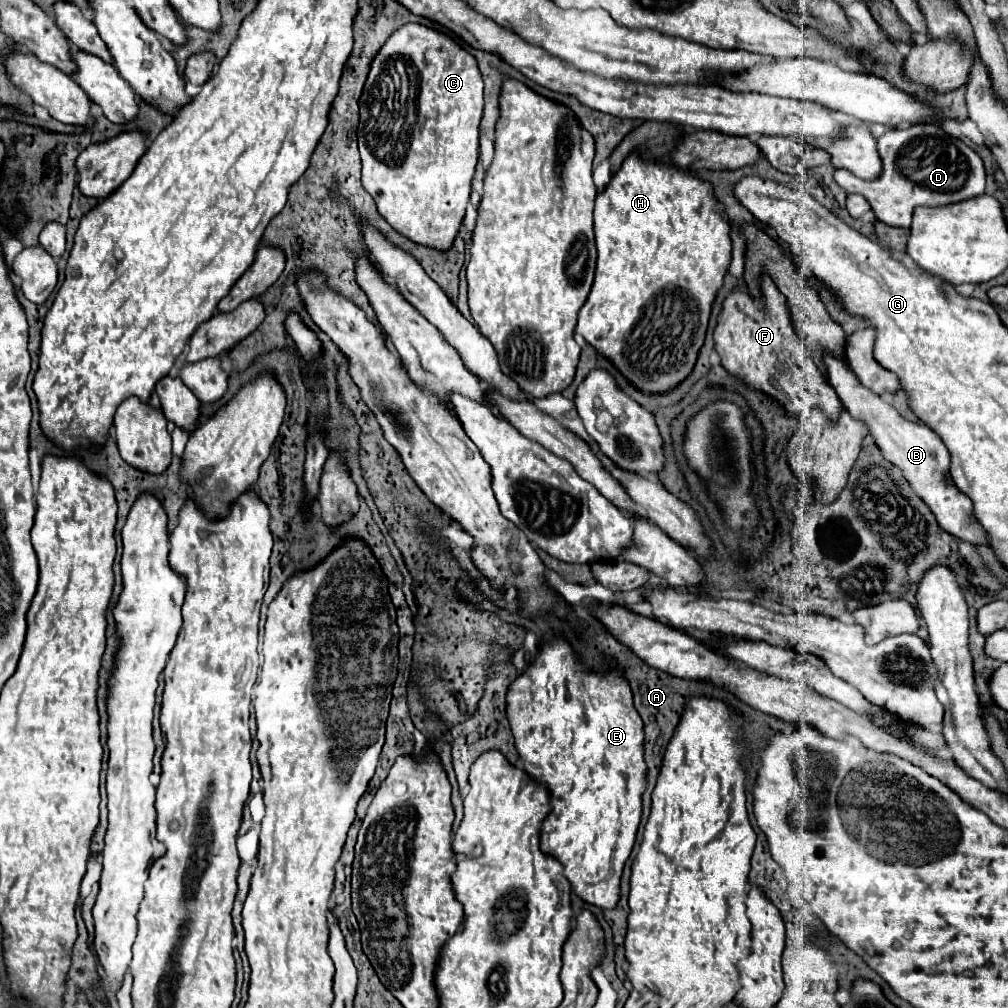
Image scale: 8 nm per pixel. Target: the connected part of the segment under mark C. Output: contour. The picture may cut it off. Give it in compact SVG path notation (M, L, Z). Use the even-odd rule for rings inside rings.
M405 24L387 40L381 54L373 60L359 104L361 122L357 136L363 160L363 188L373 196L379 214L399 234L421 246L447 252L461 228L479 158L483 80L477 60L447 34L439 34L421 24Z

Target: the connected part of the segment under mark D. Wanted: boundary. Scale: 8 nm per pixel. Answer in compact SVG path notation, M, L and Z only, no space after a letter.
M921 124L921 126L909 126L905 130L901 128L889 128L879 140L877 140L877 150L883 162L883 172L875 180L861 180L853 176L847 170L835 170L833 180L847 192L847 194L861 194L867 198L871 204L877 220L889 224L889 226L899 226L899 228L909 228L911 226L911 212L915 206L945 206L945 204L955 204L963 202L975 196L981 196L985 190L985 168L981 158L959 138L953 138L945 134L943 130L931 126L931 124Z

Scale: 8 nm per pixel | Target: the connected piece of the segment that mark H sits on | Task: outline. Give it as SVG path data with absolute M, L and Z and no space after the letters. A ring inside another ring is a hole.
M631 154L621 170L617 174L613 174L609 186L597 196L595 200L595 212L593 212L593 230L595 230L595 246L597 246L597 272L595 272L595 282L591 288L591 294L587 298L587 302L583 304L583 308L579 310L579 322L575 328L577 336L583 336L583 340L587 344L591 344L597 354L605 356L607 360L611 360L611 364L629 380L631 386L635 386L637 390L645 392L645 394L665 394L673 388L677 388L695 368L699 350L705 342L705 332L707 332L707 324L709 324L709 316L711 316L711 306L715 302L715 296L719 292L719 288L723 286L723 278L729 270L731 264L731 226L725 218L721 218L719 212L715 212L717 200L713 196L713 186L691 176L689 172L677 170L675 166L669 164L659 164L659 162L647 162L647 160L639 160L639 156Z

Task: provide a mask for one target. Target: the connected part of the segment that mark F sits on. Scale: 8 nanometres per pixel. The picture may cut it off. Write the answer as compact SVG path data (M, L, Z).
M763 276L761 290L763 298L757 300L751 298L745 288L737 288L723 302L719 324L715 328L715 348L723 368L751 390L767 394L777 404L781 404L785 416L807 418L809 410L821 408L825 416L835 422L843 406L815 362L807 358L805 346L797 340L789 320L785 296L781 296L769 276Z

